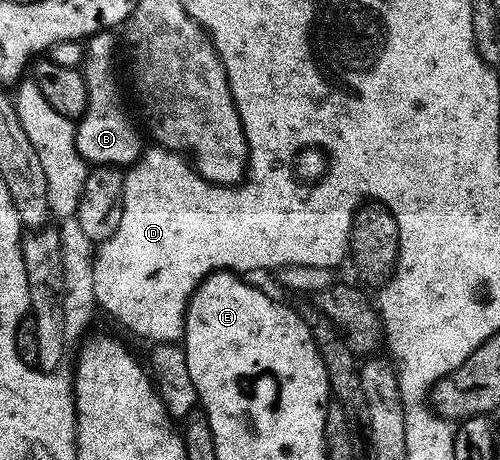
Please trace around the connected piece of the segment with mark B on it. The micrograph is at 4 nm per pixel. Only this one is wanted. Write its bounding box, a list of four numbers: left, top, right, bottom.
[75,30,145,166]

